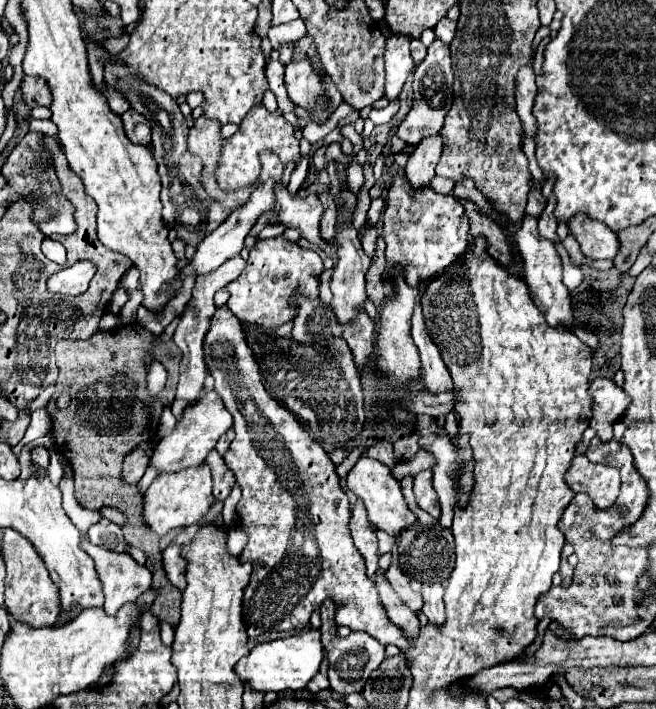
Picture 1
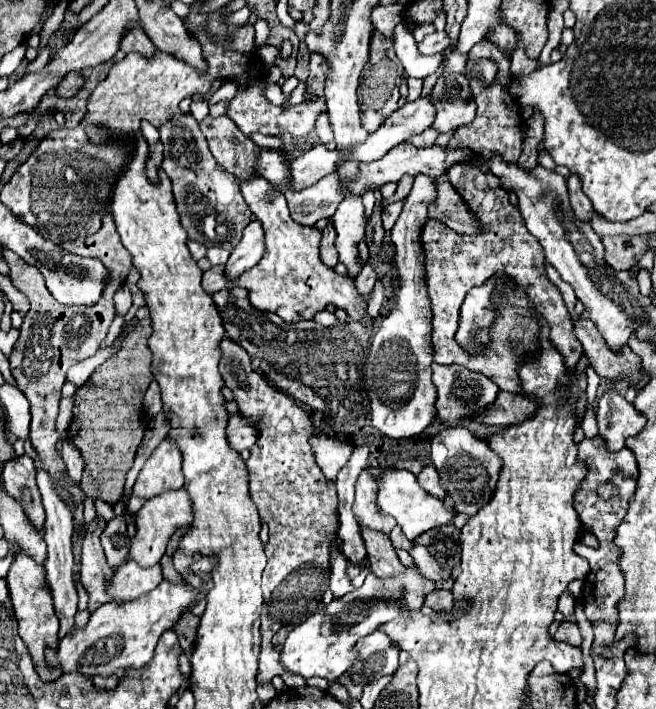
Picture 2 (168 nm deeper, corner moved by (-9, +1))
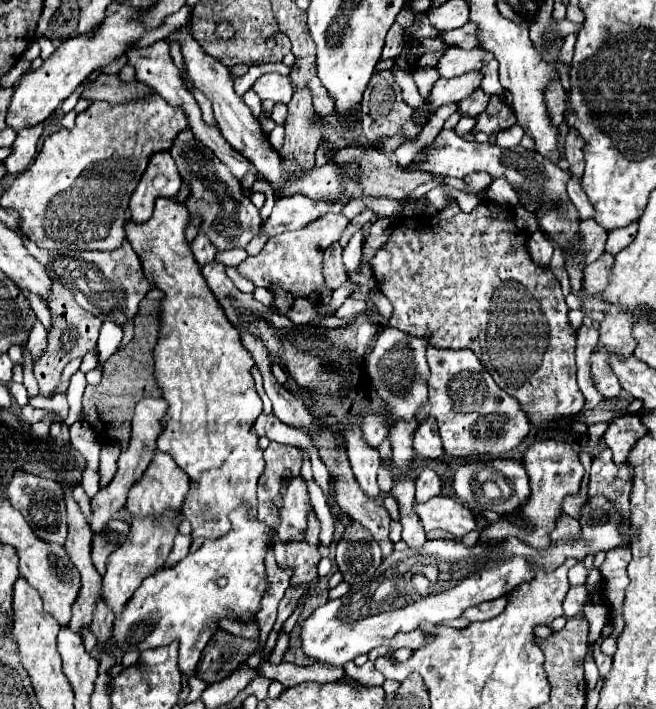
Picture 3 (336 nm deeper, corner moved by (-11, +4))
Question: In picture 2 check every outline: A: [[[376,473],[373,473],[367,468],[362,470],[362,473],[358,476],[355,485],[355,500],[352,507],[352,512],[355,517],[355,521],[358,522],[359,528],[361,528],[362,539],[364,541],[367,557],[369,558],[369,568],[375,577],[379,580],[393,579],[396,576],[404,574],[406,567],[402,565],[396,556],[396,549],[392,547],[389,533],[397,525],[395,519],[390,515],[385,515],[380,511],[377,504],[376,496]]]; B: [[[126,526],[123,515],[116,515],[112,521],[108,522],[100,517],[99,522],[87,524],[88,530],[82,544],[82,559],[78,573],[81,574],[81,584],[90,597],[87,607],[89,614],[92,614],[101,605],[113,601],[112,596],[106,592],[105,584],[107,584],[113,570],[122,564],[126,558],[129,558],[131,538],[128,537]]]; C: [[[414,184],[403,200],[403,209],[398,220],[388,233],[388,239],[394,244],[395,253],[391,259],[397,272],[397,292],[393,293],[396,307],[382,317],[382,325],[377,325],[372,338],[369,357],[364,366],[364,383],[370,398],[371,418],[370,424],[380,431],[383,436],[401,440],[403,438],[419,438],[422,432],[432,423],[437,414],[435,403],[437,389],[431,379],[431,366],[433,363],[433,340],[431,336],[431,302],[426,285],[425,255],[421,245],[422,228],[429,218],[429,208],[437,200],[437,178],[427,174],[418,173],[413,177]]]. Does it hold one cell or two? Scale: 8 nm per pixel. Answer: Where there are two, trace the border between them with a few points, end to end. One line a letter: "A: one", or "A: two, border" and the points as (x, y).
A: two, border (361, 528), (367, 527), (388, 535)
B: two, border (106, 521), (98, 537), (105, 559), (113, 569)
C: one

